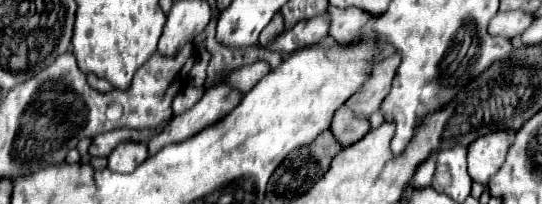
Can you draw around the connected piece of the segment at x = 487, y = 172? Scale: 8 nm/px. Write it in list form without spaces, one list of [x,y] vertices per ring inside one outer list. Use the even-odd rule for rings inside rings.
[[[495,130],[491,134],[485,134],[477,138],[469,146],[469,174],[475,182],[487,184],[497,170],[503,166],[507,150],[511,148],[515,140],[517,130]]]

